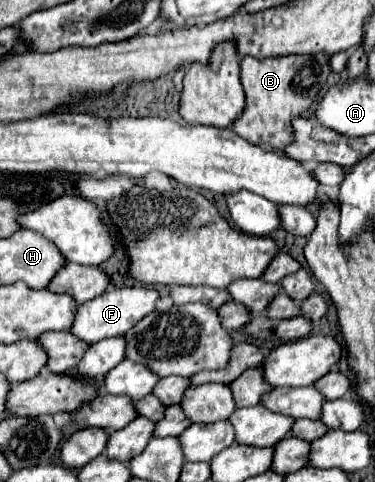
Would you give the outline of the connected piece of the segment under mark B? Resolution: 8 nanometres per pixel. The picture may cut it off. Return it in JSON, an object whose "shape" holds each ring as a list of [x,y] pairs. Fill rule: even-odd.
{"shape":[[[326,52],[310,54],[288,54],[288,56],[270,56],[258,60],[254,56],[244,56],[240,60],[240,78],[246,92],[246,106],[242,114],[234,120],[234,130],[238,136],[244,136],[252,144],[268,142],[274,150],[284,148],[292,142],[292,118],[306,112],[326,84],[332,68],[330,56]]]}

